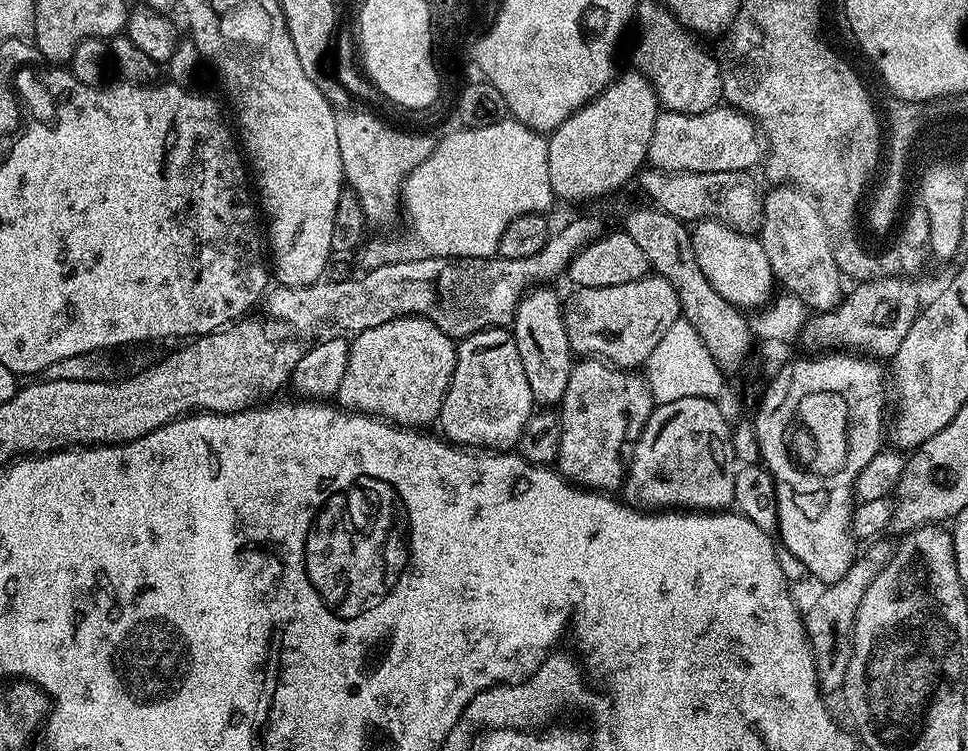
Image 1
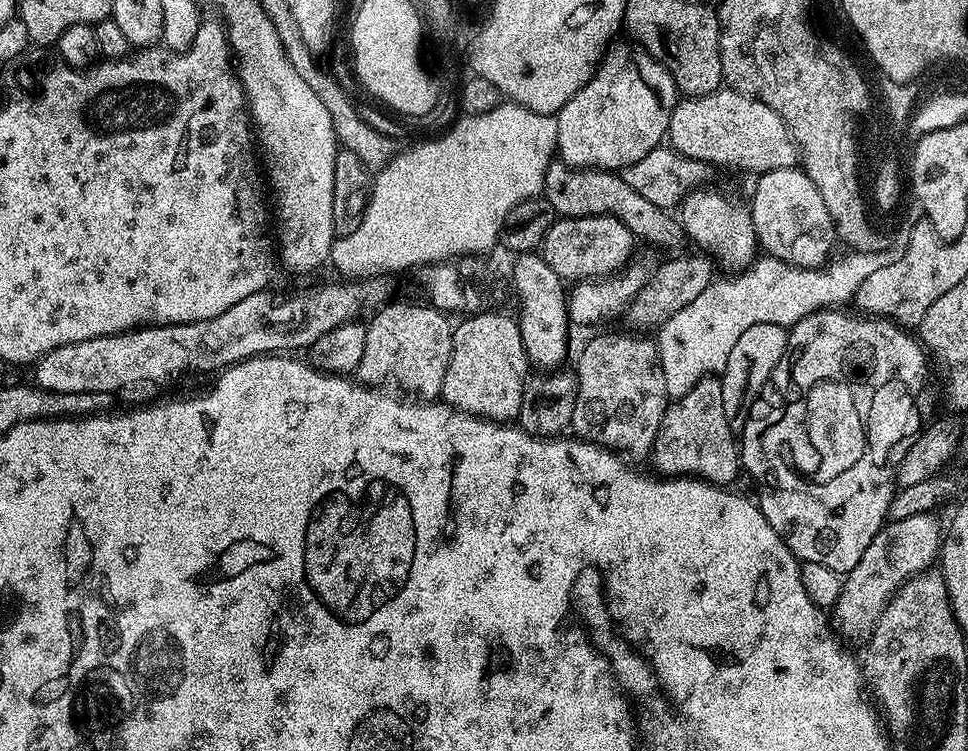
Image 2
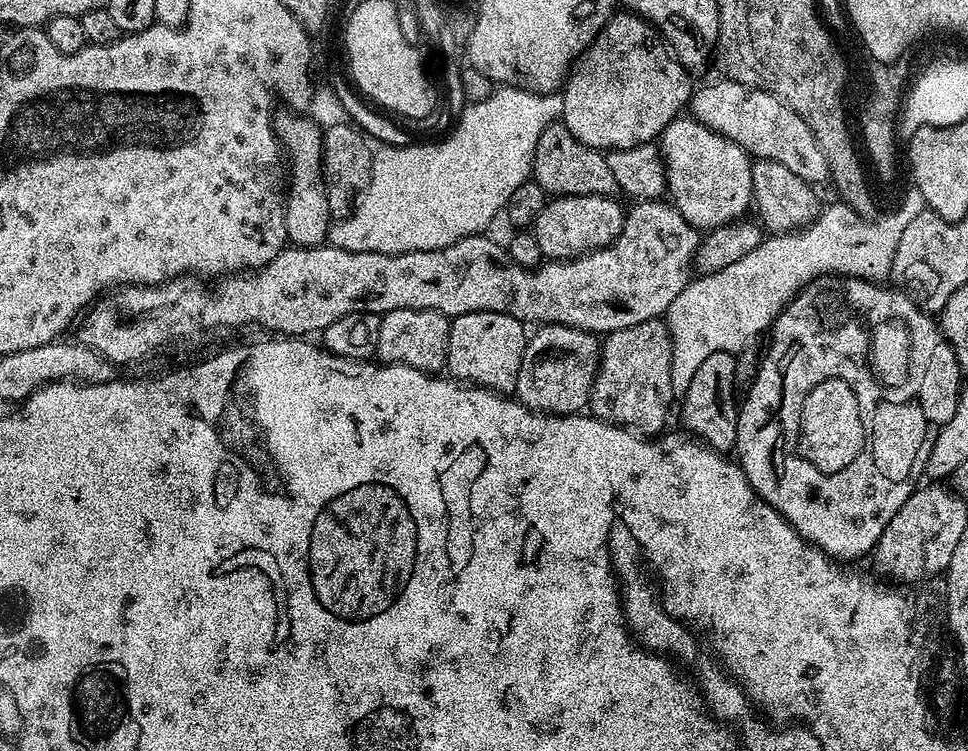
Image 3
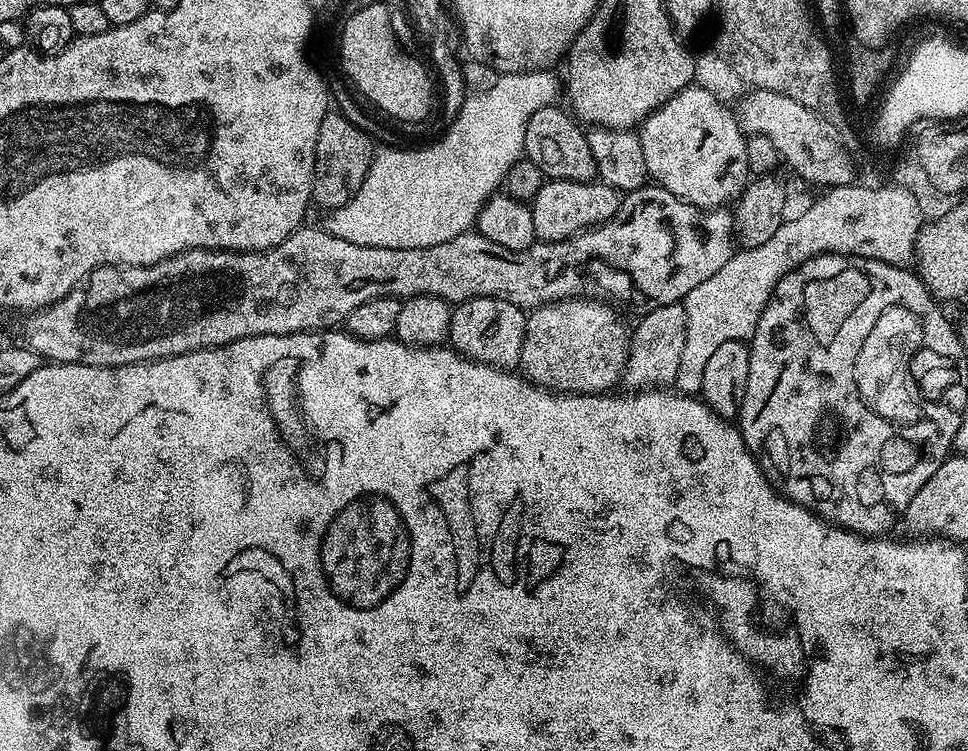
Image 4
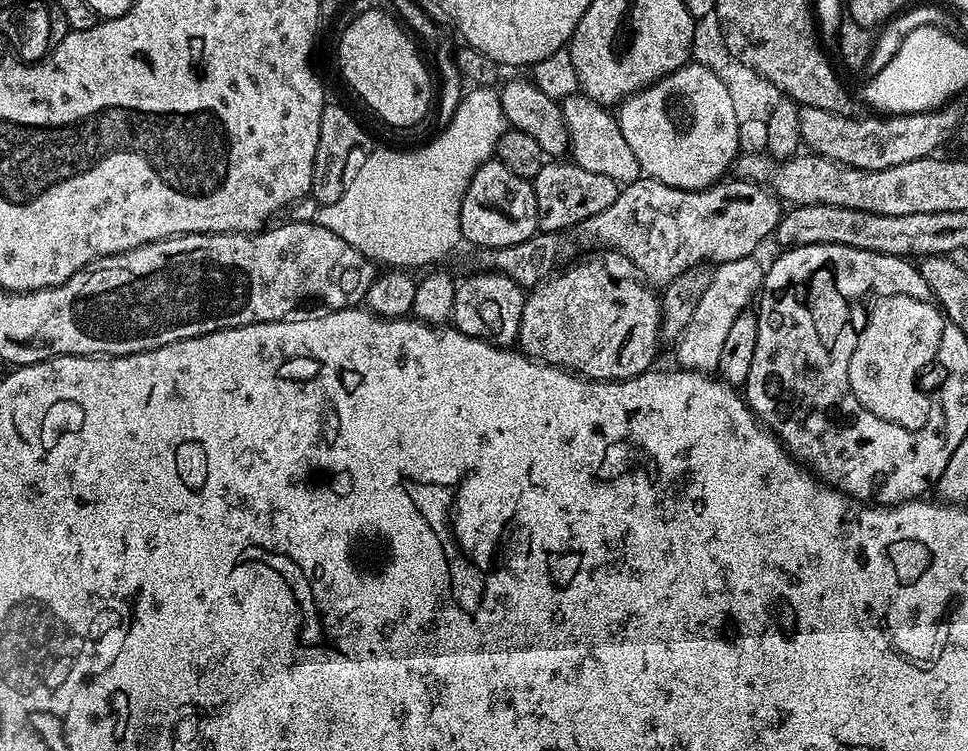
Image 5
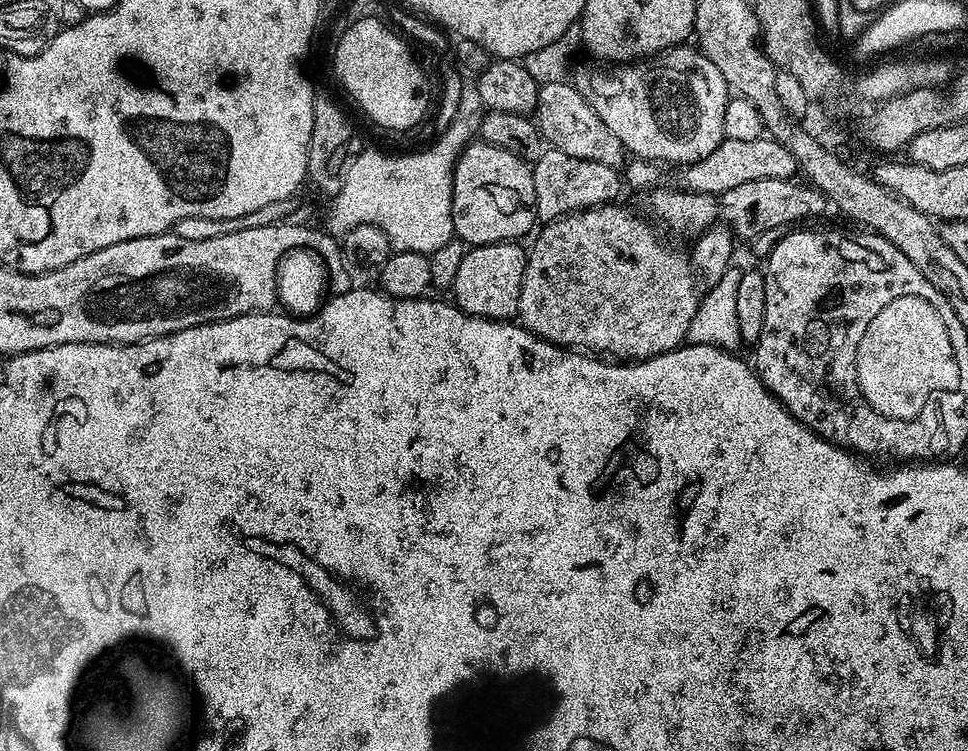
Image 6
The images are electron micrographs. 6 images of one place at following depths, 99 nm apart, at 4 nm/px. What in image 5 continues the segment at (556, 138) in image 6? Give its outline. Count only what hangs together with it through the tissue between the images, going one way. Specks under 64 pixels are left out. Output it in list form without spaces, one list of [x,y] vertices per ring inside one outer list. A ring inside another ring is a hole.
[[[575,94],[562,101],[562,111],[566,130],[568,131],[568,147],[571,159],[582,170],[591,170],[593,174],[606,174],[606,178],[614,178],[614,182],[621,186],[632,184],[641,179],[642,173],[638,166],[638,157],[620,129],[620,121],[612,116],[605,105],[594,102],[589,96]]]

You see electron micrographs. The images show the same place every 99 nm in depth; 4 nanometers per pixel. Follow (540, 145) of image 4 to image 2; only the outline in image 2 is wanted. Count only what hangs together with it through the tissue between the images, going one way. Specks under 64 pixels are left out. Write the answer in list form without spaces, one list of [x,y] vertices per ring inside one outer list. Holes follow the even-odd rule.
[[[556,158],[549,163],[544,179],[544,199],[550,202],[557,217],[613,216],[632,232],[637,241],[657,244],[660,248],[676,248],[685,243],[684,228],[669,209],[654,206],[654,202],[642,198],[631,186],[626,186],[623,175],[603,168],[572,168]]]

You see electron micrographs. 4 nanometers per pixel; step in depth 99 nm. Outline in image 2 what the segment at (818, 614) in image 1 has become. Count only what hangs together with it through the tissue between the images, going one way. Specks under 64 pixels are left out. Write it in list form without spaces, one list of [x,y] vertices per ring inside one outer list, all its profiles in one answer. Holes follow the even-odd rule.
[[[923,512],[910,518],[888,520],[878,534],[874,534],[870,546],[866,546],[866,554],[858,558],[858,566],[843,577],[844,585],[836,596],[834,627],[845,641],[868,641],[874,626],[880,621],[882,610],[892,601],[893,594],[911,576],[929,571],[937,563],[942,543],[942,524],[934,517]]]

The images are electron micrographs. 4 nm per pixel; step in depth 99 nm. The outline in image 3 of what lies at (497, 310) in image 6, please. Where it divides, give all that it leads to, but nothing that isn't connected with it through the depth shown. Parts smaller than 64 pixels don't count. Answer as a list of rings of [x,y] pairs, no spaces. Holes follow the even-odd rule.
[[[471,312],[470,314],[462,314],[461,316],[451,317],[449,326],[449,346],[446,372],[449,377],[455,378],[460,382],[467,382],[469,385],[478,388],[489,388],[491,392],[499,392],[501,394],[512,394],[516,391],[516,375],[522,366],[522,354],[524,353],[524,345],[526,343],[526,328],[520,321],[506,314],[498,314],[497,312]]]

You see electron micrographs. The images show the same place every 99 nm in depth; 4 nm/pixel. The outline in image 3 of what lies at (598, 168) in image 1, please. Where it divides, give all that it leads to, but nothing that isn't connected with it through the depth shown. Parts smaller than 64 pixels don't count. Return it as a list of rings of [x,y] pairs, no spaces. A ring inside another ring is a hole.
[[[616,10],[568,73],[562,89],[562,123],[587,148],[626,150],[630,146],[651,144],[663,134],[671,120],[677,119],[689,107],[694,91],[692,80],[693,77],[668,51],[667,44],[650,21],[627,10]]]

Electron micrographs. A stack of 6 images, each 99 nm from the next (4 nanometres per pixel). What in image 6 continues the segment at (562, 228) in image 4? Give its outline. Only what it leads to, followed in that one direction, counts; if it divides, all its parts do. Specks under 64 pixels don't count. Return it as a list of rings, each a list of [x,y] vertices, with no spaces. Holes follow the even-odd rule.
[[[549,147],[541,151],[540,156],[531,165],[534,178],[534,198],[536,199],[536,219],[540,222],[557,220],[572,212],[581,212],[587,208],[599,208],[602,204],[613,203],[622,189],[622,176],[617,169],[602,166],[602,162],[586,162],[586,158],[570,158],[570,154],[562,154],[562,150]]]

